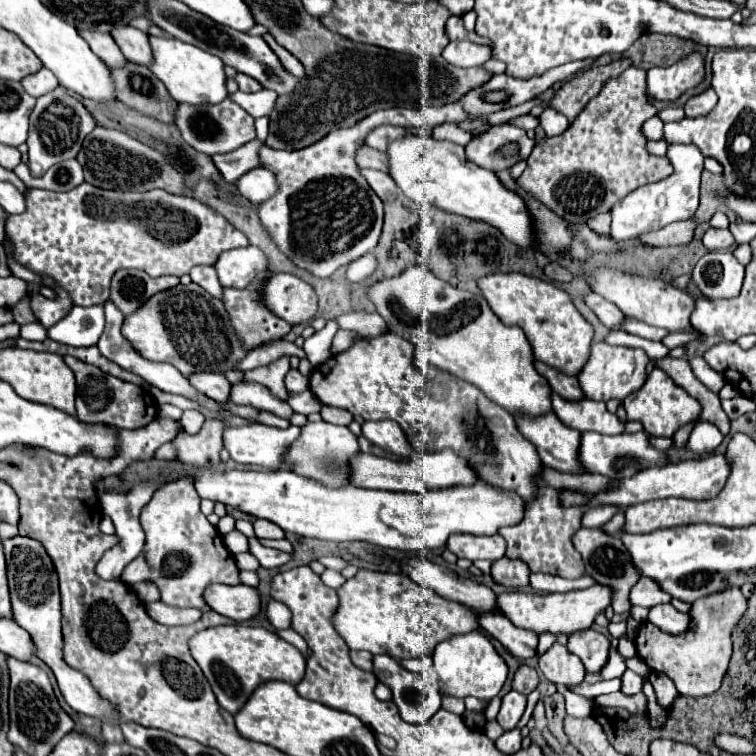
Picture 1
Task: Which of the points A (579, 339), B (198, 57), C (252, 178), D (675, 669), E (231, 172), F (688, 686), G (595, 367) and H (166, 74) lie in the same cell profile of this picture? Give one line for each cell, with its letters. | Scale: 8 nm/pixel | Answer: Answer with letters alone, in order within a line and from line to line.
A
B H
C
D F
E
G

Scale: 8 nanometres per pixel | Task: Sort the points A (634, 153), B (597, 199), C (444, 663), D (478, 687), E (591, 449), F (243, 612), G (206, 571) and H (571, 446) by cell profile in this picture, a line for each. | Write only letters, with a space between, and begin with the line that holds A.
A B
C D
E
F
G
H

